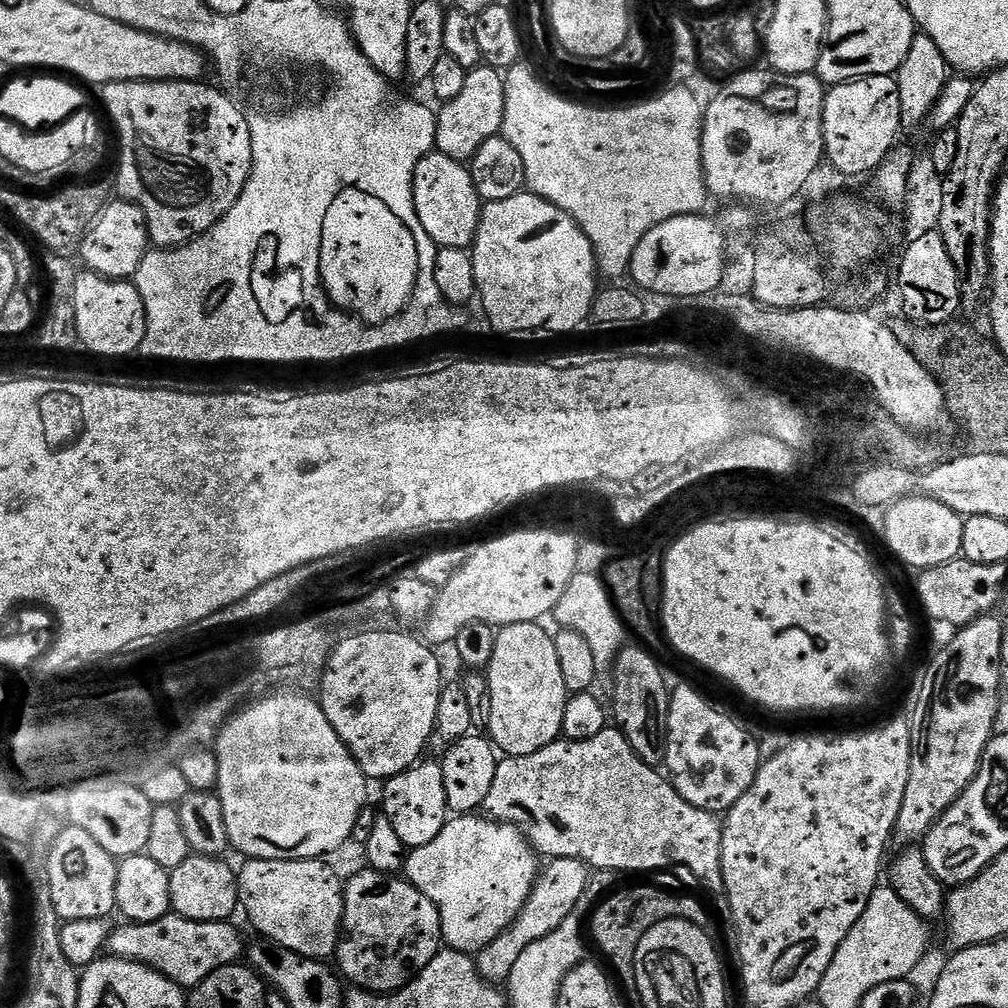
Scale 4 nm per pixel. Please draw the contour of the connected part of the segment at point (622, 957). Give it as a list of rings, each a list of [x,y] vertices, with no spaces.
[[[640,884],[637,888],[624,888],[621,892],[606,897],[597,906],[596,913],[592,916],[592,940],[612,963],[613,973],[616,971],[620,976],[631,977],[636,966],[638,942],[642,942],[644,935],[663,920],[685,920],[705,930],[711,929],[712,924],[707,910],[694,897],[675,896],[672,892]]]

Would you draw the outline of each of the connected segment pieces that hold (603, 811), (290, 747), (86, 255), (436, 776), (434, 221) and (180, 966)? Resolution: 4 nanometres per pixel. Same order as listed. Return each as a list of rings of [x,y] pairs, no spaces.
[[[615,726],[604,728],[602,734],[594,734],[589,740],[561,738],[534,754],[501,759],[482,812],[487,819],[519,828],[541,857],[578,859],[589,869],[605,868],[608,872],[689,868],[710,891],[720,894],[724,890],[720,861],[721,817],[715,812],[690,806],[663,771],[634,754],[624,733]]]
[[[276,690],[271,694],[261,695],[229,716],[224,722],[224,728],[218,734],[214,745],[218,762],[215,791],[222,802],[222,818],[226,822],[229,845],[233,849],[237,848],[242,854],[241,857],[254,860],[319,860],[327,857],[327,852],[349,843],[359,814],[366,807],[364,799],[368,796],[369,777],[365,776],[364,771],[358,766],[358,762],[353,758],[351,750],[342,742],[342,738],[338,738],[334,726],[330,726],[330,718],[326,718],[326,714],[320,709],[319,699],[312,697],[311,700],[308,696],[311,695],[300,690]]]
[[[115,199],[111,201],[100,215],[91,231],[87,233],[78,252],[81,252],[85,267],[114,280],[135,277],[142,258],[150,248],[148,223],[144,211],[137,204]]]
[[[421,759],[402,774],[391,776],[383,785],[384,808],[382,814],[394,826],[394,834],[402,838],[405,849],[426,846],[426,842],[434,842],[444,825],[450,819],[446,788],[442,778],[442,763]]]
[[[433,150],[418,162],[412,189],[418,218],[434,243],[441,248],[471,249],[480,225],[482,201],[472,181],[469,165]]]
[[[169,914],[158,918],[158,922],[146,922],[145,924],[133,924],[131,922],[123,925],[125,928],[117,927],[113,931],[112,937],[108,940],[107,951],[113,957],[122,960],[132,960],[136,964],[144,964],[148,968],[153,968],[160,972],[167,980],[172,980],[185,990],[191,990],[197,984],[201,984],[214,970],[218,970],[227,964],[237,963],[245,953],[246,943],[240,937],[238,929],[232,922],[223,920],[191,920],[185,916]]]

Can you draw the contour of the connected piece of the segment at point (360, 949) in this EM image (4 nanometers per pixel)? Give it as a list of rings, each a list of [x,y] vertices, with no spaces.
[[[363,871],[354,873],[344,884],[344,917],[334,964],[339,975],[357,989],[377,994],[396,992],[442,951],[440,912],[407,879]]]

